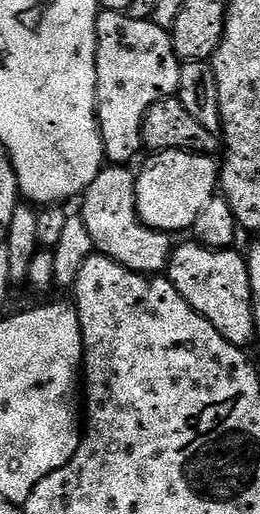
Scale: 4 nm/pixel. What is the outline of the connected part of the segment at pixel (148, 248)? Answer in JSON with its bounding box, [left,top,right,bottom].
[81,166,172,276]

